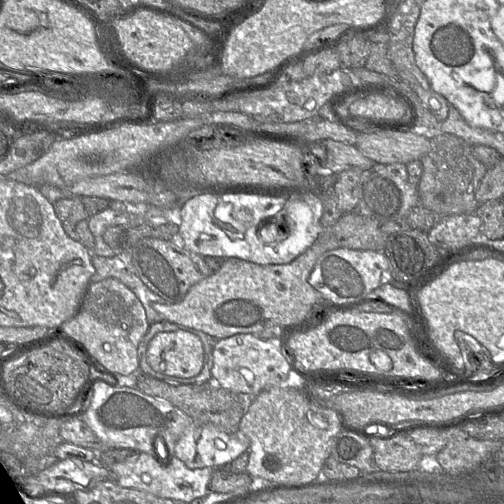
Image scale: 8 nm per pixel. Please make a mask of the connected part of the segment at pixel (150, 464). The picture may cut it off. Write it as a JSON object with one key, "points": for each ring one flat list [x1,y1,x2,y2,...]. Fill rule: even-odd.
{"points":[[140,452,115,463,108,468,113,474,113,480,122,487,150,492,161,498,172,499,175,502,191,502,202,497,209,491,213,468,188,468,180,459,173,457,167,464,160,463,152,455]]}

